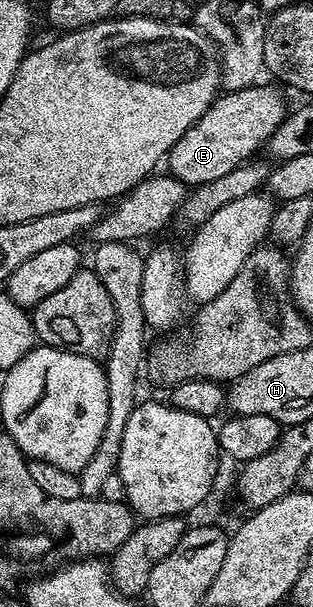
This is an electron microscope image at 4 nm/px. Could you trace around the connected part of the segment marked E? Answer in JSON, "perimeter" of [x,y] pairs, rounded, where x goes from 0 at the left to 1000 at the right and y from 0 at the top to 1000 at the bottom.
{"perimeter":[[[818,140],[725,150],[642,186],[642,193],[553,239],[527,264],[530,280],[559,295],[594,301],[620,311],[668,298],[693,298],[719,292],[719,285],[744,285],[773,269],[805,264],[824,247],[834,249],[923,188],[923,175],[904,165],[895,145]]]}

